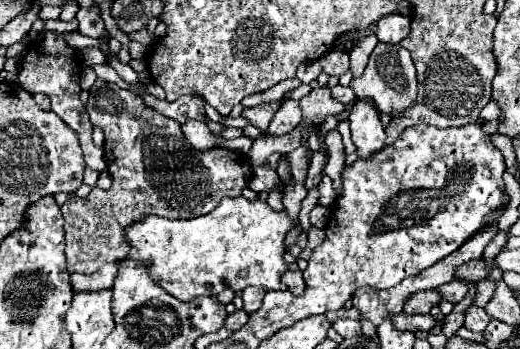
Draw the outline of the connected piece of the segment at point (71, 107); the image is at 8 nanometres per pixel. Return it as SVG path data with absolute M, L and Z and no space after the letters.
M47 32L43 42L31 46L29 54L21 60L21 66L19 66L19 74L17 74L17 84L27 90L29 94L45 94L49 96L51 100L51 110L63 120L67 122L67 126L71 126L75 130L75 134L79 136L79 144L81 144L81 150L83 150L83 156L85 156L85 162L89 168L93 170L105 170L107 164L105 164L105 158L103 158L103 148L97 148L93 144L93 126L89 122L89 116L85 112L85 106L83 102L79 100L79 64L77 60L69 60L73 58L75 54L75 48L69 48L65 44L65 34L59 34L59 32Z

